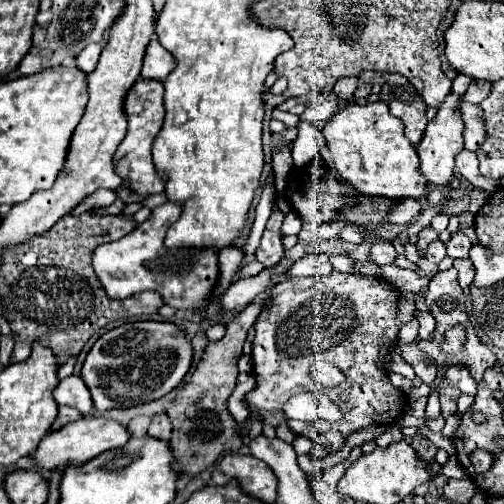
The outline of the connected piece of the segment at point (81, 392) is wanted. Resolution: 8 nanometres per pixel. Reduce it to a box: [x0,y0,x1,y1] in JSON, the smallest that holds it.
[54,375,94,415]

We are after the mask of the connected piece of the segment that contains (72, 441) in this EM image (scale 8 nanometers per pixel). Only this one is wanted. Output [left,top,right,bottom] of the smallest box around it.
[30,417,130,471]

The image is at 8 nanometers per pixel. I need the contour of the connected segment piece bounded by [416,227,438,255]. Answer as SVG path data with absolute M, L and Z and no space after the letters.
M426 227L426 229L424 229L420 235L418 235L418 243L416 243L418 251L424 255L424 251L426 251L428 243L432 243L434 239L438 239L438 233L436 233L432 227Z

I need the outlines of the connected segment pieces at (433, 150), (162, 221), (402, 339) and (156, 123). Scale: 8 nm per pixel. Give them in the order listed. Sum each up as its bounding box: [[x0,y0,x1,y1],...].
[[418,93,464,185],[94,203,218,311],[398,317,418,343],[114,79,164,197]]

